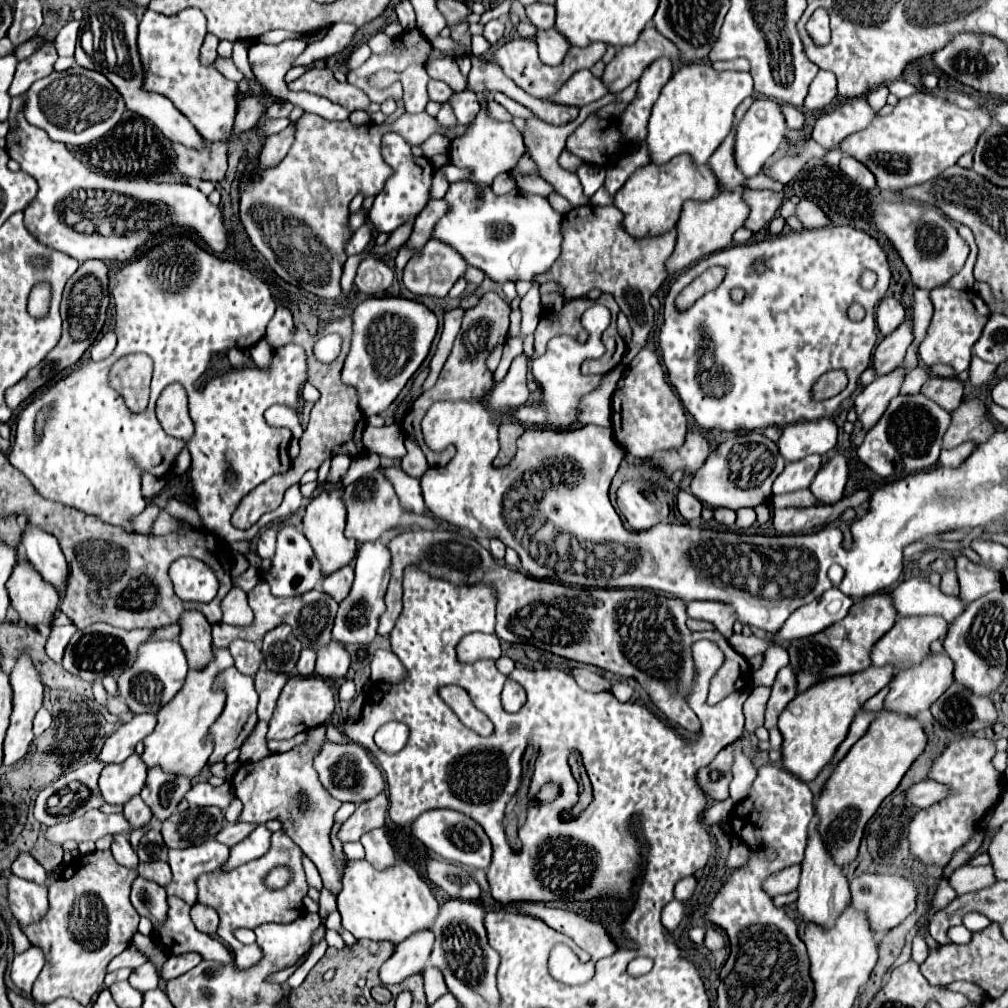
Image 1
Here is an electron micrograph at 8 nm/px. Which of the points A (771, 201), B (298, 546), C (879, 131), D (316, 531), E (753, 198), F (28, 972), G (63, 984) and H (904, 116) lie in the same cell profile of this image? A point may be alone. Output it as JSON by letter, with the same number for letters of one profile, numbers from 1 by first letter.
{"A":1,"B":2,"C":3,"D":4,"E":1,"F":5,"G":6,"H":3}

